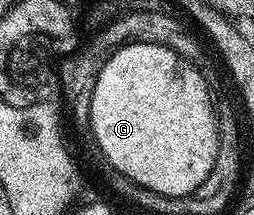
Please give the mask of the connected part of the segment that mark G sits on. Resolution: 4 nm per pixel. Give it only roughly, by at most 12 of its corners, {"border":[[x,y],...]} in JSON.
{"border":[[111,53],[90,94],[110,170],[168,198],[212,172],[219,119],[193,61]]}

